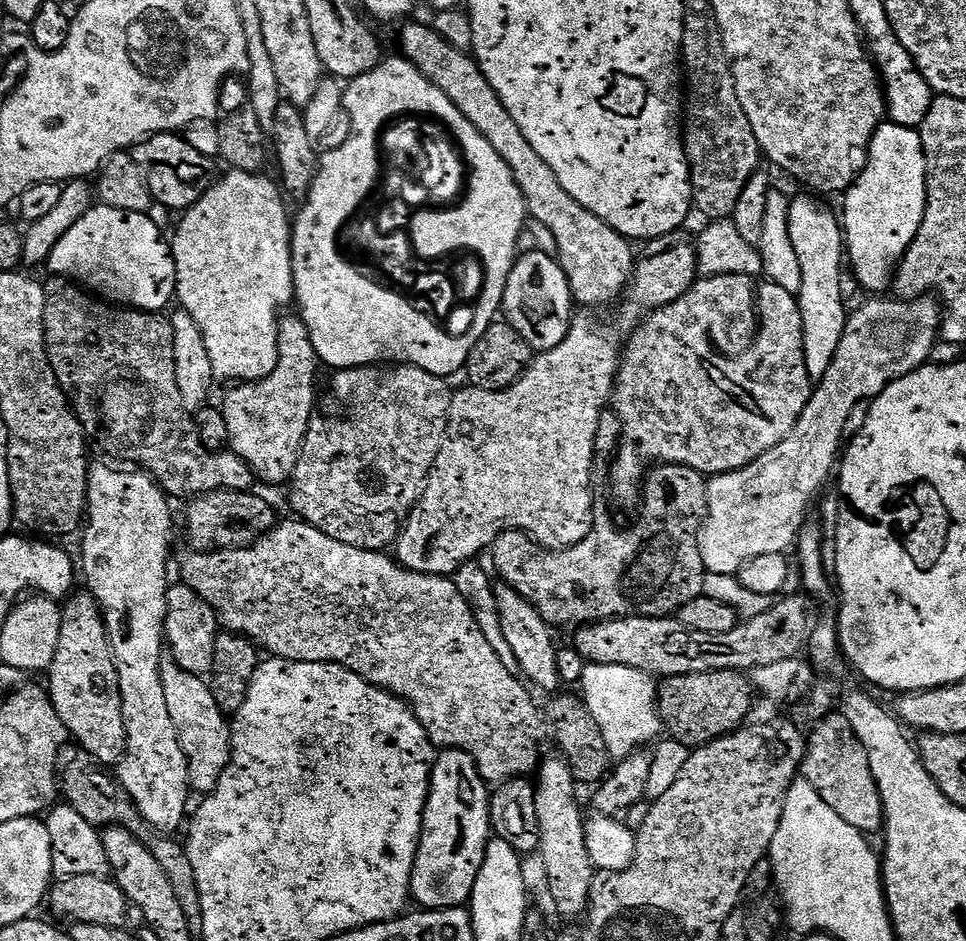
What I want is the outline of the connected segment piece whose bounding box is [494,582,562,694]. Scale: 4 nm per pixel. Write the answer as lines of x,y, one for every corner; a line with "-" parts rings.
500,582
494,589
498,602
498,618
502,618
502,638
506,638
514,658
518,658
519,675
529,685
537,684
547,694
555,693
562,683
556,662
558,644
552,641
553,625
545,622
538,610
534,610
534,606
530,606
530,602
526,602
526,598
522,598
522,594
518,594
518,590
514,590
509,584

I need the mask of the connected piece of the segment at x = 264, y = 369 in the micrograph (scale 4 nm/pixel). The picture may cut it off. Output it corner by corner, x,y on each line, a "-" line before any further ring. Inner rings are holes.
228,170
217,179
212,185
212,189
206,193
203,198
193,208
187,209
183,213
184,216
180,220
180,225
176,228
176,237
171,237
170,251
174,258
174,266
176,267
176,295
175,299
180,300
179,307
183,311
190,314
190,318
194,318
194,322
198,322
198,330
202,330
202,338
206,340
206,351
210,354
210,366
214,366
214,374
216,380
232,380
228,382
247,382
249,380
261,380
266,378
266,374
270,374
274,370
274,366
278,364
278,326
280,325
280,317
282,309
280,303
284,299
293,295
292,286
292,253
285,250
286,245
292,238
292,224
290,223
290,212
288,216
288,208
285,197
282,195
281,189
278,187
275,179
267,180
267,175
258,172
237,172
-
232,240
248,240
248,248
228,248
232,244

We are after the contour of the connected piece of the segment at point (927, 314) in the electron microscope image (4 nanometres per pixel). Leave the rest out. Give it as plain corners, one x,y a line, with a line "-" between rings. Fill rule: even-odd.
928,294
914,300
884,299
888,298
868,298
857,312
849,315
834,362
830,362
830,370
826,370
824,377
813,387
810,402
806,402
806,410
802,410
792,433
782,438
778,446
766,450
766,454
750,462
750,466
723,472
721,476
708,480
708,515
700,530
700,553
705,573
736,576
748,560
762,554
787,553
795,545
800,529
806,523
804,515
808,512
808,503
813,499
812,504
817,499
818,493
828,484
828,475
831,472
833,475
841,459
842,445
846,440
846,418
850,418
850,410
861,402
871,401
887,384
910,374
915,368
923,368
933,359
932,347
936,340
938,344
942,323
941,301

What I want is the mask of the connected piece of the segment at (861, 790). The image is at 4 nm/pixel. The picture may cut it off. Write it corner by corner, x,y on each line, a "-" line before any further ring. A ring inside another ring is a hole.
843,715
820,720
813,726
812,733
807,733
802,776
818,790
822,802
826,802
838,818
850,822
850,826
865,834
879,833
883,829
884,807
870,770
870,758
866,758
862,742
858,742
854,730
850,730
850,722
846,722

